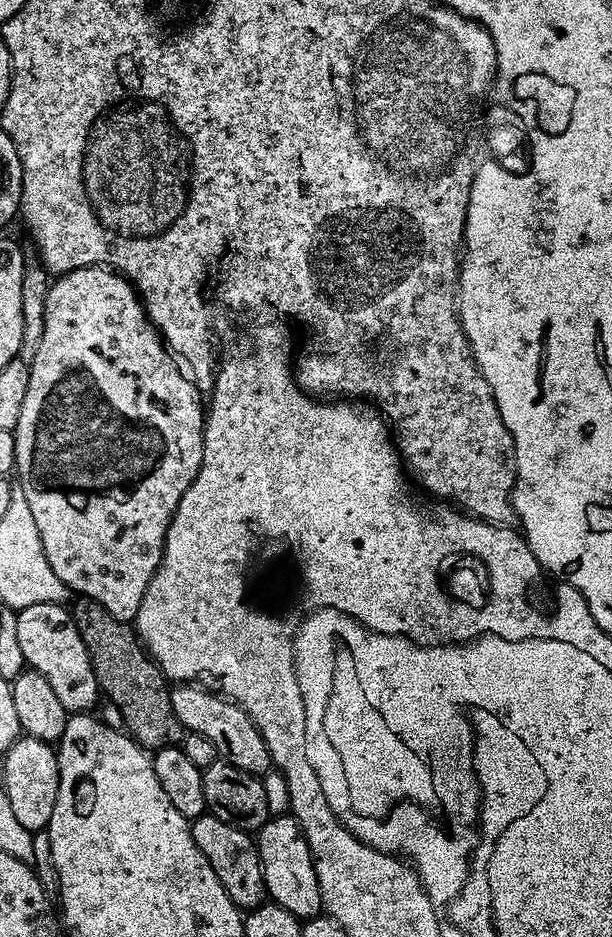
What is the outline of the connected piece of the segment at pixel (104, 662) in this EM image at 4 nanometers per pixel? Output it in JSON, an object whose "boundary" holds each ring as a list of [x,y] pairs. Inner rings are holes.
{"boundary":[[[87,598],[77,601],[74,619],[78,634],[82,634],[82,642],[86,642],[94,678],[106,700],[108,696],[107,703],[118,710],[128,735],[145,750],[177,747],[183,741],[186,729],[182,722],[178,722],[178,714],[174,714],[169,681],[140,643],[135,627],[114,618],[114,614],[98,602]]]}

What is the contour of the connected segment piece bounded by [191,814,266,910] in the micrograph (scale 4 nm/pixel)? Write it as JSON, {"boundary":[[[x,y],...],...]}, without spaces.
{"boundary":[[[210,814],[199,816],[191,821],[194,846],[202,850],[206,862],[210,862],[210,870],[218,874],[218,882],[222,882],[222,890],[241,910],[251,910],[265,903],[266,893],[262,866],[260,865],[260,851],[256,848],[255,839],[249,833],[238,830],[222,818],[214,818]]]}

